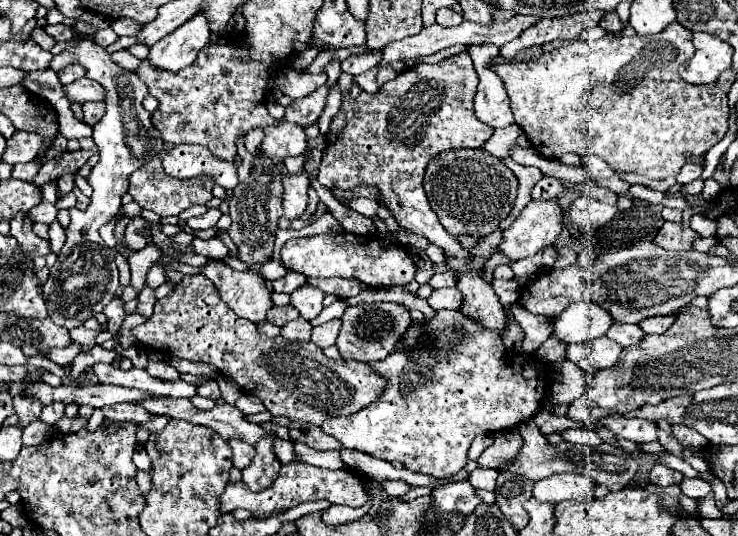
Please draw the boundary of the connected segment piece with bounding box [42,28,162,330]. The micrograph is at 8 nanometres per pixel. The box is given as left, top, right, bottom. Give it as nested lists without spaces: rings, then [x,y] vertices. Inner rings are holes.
[[[72,28],[72,40],[76,40],[76,46],[68,46],[58,56],[54,56],[50,68],[58,72],[68,64],[84,66],[86,78],[102,84],[106,90],[106,116],[94,126],[92,134],[96,146],[100,148],[100,160],[88,176],[88,184],[94,190],[90,196],[92,202],[84,211],[69,209],[70,224],[64,228],[66,242],[56,258],[56,264],[50,270],[46,284],[42,286],[48,316],[66,330],[82,326],[84,320],[102,312],[102,308],[112,300],[118,288],[118,268],[114,264],[112,250],[102,242],[98,230],[120,210],[120,200],[128,192],[130,174],[162,150],[160,134],[156,134],[156,128],[150,122],[150,112],[142,108],[148,86],[134,72],[116,66],[110,54],[102,46],[98,46],[92,36],[80,34],[76,28]],[[106,264],[112,264],[112,270],[108,270]]]

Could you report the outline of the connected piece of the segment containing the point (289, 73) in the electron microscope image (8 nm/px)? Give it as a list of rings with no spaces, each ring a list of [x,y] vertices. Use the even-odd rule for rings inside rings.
[[[284,68],[274,74],[274,82],[280,88],[284,96],[289,96],[292,100],[308,96],[316,86],[326,84],[326,74],[306,74],[306,72],[297,72],[292,68]]]

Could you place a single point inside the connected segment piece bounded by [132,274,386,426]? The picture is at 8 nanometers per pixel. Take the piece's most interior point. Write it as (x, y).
(294, 379)

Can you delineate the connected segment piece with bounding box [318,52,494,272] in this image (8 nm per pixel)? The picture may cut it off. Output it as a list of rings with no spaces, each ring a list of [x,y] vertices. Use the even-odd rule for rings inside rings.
[[[460,52],[438,64],[406,68],[394,80],[382,84],[376,94],[368,94],[352,82],[352,90],[342,96],[342,106],[330,122],[326,134],[328,146],[322,152],[318,168],[318,182],[330,190],[352,190],[362,184],[374,186],[402,228],[422,234],[432,244],[444,248],[450,256],[446,264],[462,272],[470,254],[464,254],[456,246],[456,238],[438,222],[436,212],[428,206],[422,178],[426,164],[438,152],[448,148],[482,148],[494,134],[490,126],[474,118],[476,84],[478,78],[468,52]]]

